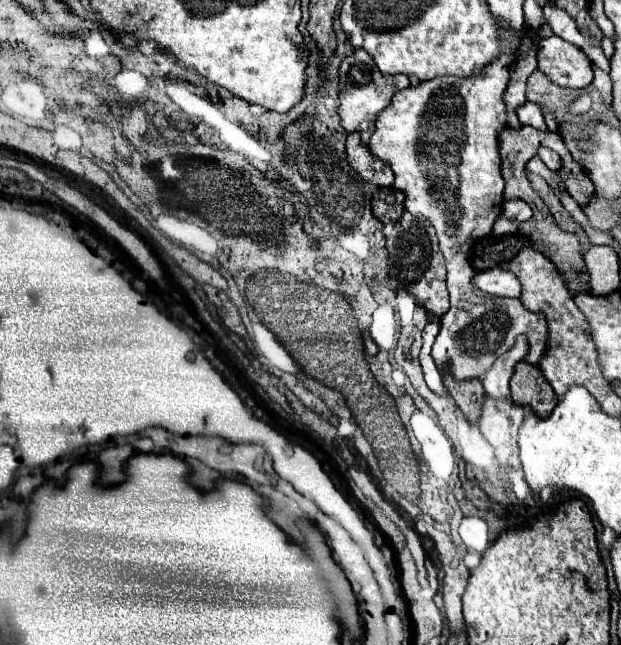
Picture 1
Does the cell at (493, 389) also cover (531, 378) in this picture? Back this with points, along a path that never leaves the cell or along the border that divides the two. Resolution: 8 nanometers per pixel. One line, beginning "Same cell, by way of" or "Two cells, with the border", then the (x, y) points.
Two cells, with the border (510, 399), (509, 384), (511, 378), (513, 377), (513, 374), (515, 373), (515, 368), (517, 367), (517, 364), (520, 361), (522, 361)

